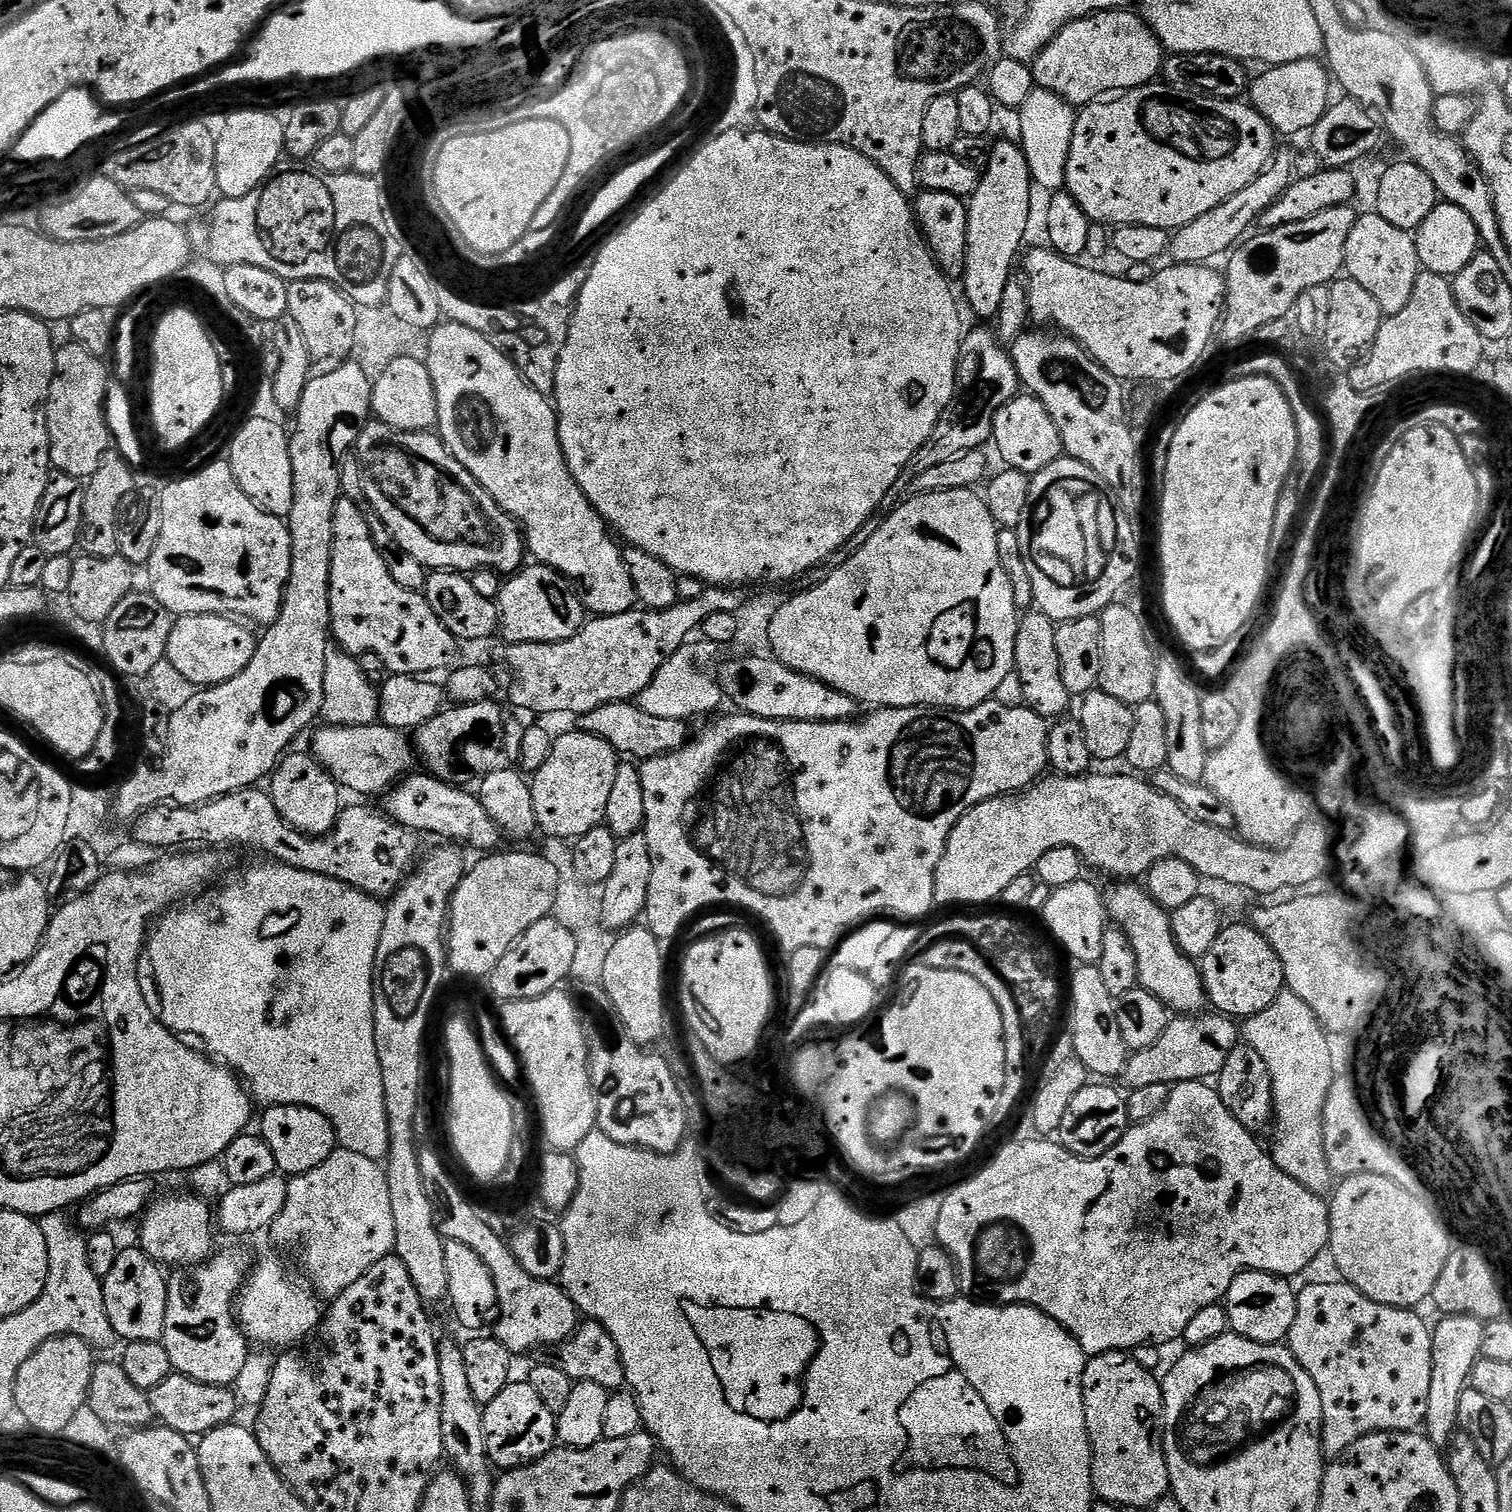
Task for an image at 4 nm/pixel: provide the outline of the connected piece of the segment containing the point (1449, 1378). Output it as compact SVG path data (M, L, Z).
M1444 1316L1432 1328L1430 1342L1430 1398L1426 1402L1426 1418L1422 1425L1429 1442L1441 1450L1447 1449L1458 1431L1458 1406L1462 1394L1470 1386L1474 1366L1482 1358L1485 1325L1473 1316Z

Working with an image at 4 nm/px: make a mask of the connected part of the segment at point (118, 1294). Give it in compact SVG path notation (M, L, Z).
M124 1246L118 1254L118 1262L114 1262L114 1270L103 1277L106 1314L121 1341L163 1341L168 1282L165 1273L160 1272L163 1272L161 1265L149 1258L143 1248Z

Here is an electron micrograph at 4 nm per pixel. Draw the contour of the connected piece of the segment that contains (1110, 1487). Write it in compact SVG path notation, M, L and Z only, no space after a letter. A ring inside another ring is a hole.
M1107 1352L1091 1357L1084 1365L1082 1374L1082 1406L1086 1410L1086 1430L1092 1447L1092 1491L1103 1503L1134 1506L1137 1510L1151 1509L1162 1497L1169 1495L1168 1467L1164 1457L1164 1445L1158 1439L1158 1418L1164 1414L1164 1389L1156 1372L1148 1372L1128 1352Z

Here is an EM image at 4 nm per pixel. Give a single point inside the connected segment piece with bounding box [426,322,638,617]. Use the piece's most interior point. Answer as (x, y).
(489, 417)

